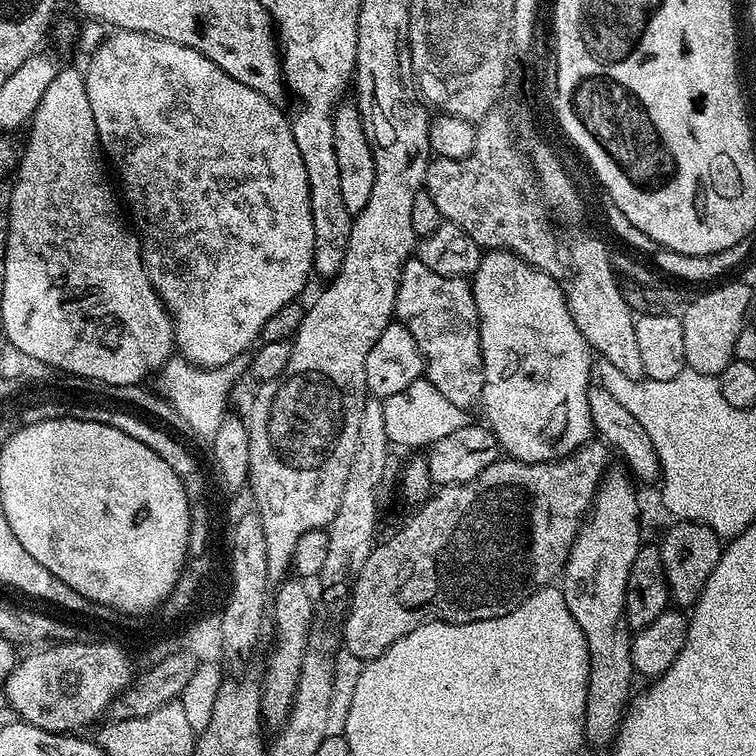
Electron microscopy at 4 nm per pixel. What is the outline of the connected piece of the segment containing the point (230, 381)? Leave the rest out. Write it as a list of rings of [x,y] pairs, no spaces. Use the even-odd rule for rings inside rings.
[[[249,351],[232,358],[218,368],[200,368],[184,357],[176,354],[169,357],[157,373],[157,391],[166,399],[173,413],[186,422],[187,426],[204,440],[210,440],[217,433],[218,426],[226,415],[226,404],[234,384],[249,371],[252,355]]]

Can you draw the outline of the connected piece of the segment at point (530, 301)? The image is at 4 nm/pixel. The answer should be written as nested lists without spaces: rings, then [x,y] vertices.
[[[488,250],[480,257],[480,264],[470,277],[474,302],[480,319],[480,349],[482,350],[482,362],[484,363],[484,389],[480,395],[482,405],[484,404],[484,416],[487,427],[491,428],[500,443],[501,449],[511,459],[521,460],[527,464],[541,464],[547,460],[560,460],[571,452],[576,452],[583,444],[589,442],[593,435],[593,426],[590,416],[590,406],[587,402],[590,381],[594,376],[594,356],[590,351],[587,340],[574,326],[574,318],[570,318],[568,309],[568,297],[562,284],[556,281],[555,275],[543,272],[542,269],[527,264],[520,256],[513,252],[501,252],[499,250]]]

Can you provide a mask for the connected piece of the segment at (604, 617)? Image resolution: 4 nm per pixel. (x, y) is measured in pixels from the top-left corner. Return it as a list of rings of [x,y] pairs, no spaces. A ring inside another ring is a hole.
[[[623,467],[604,473],[574,542],[562,573],[562,591],[574,622],[582,626],[586,638],[590,674],[584,711],[584,738],[596,748],[607,749],[616,739],[624,713],[633,695],[632,638],[624,619],[624,591],[630,566],[642,546],[637,489]],[[629,480],[629,481],[628,481]],[[632,483],[632,484],[631,484]]]

